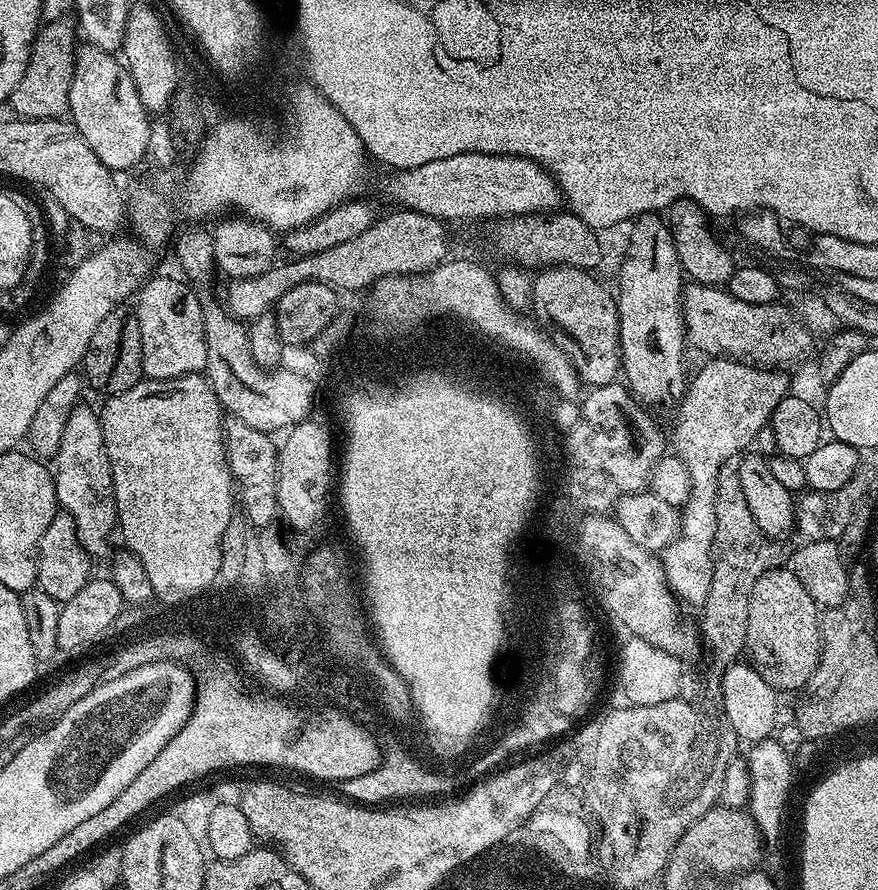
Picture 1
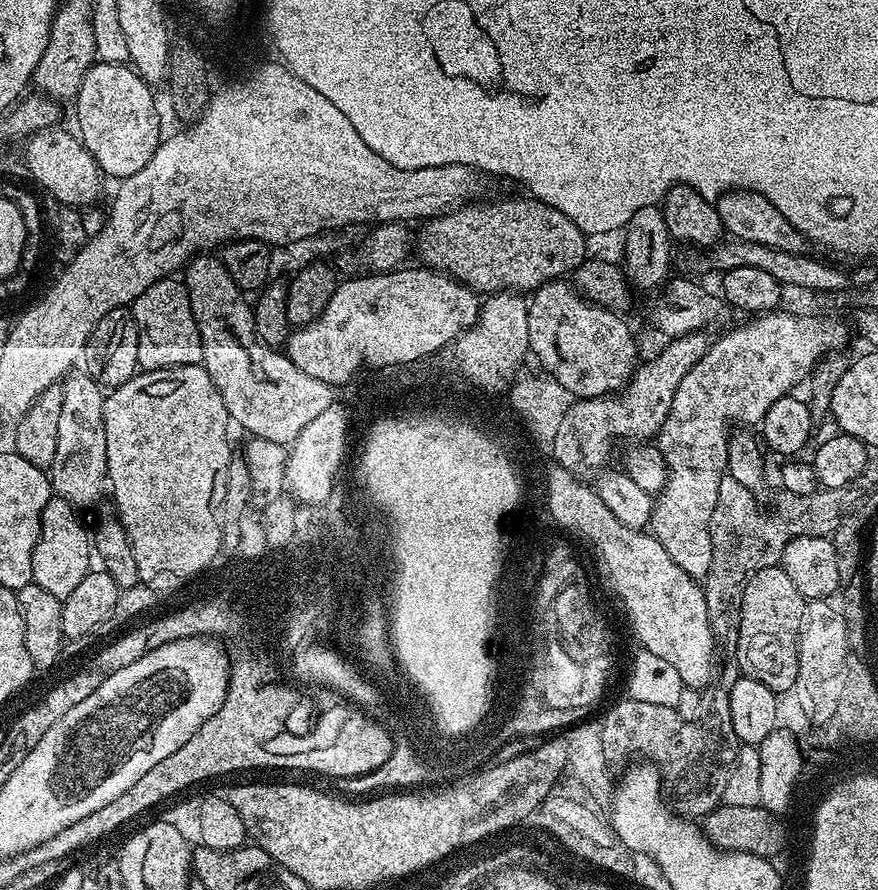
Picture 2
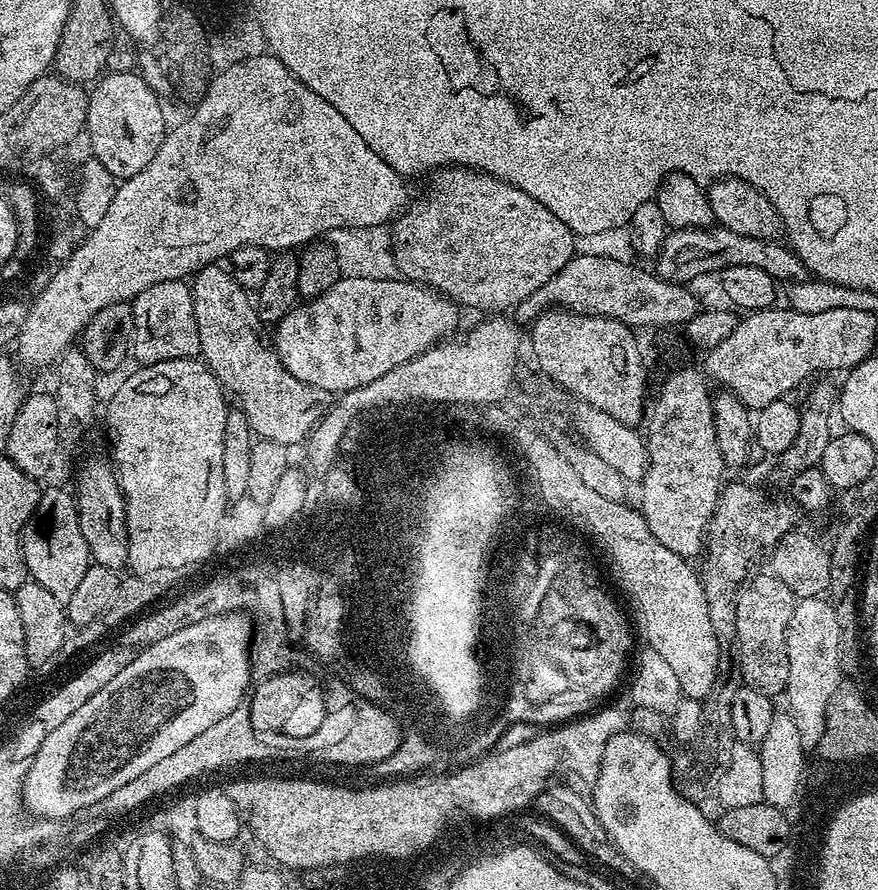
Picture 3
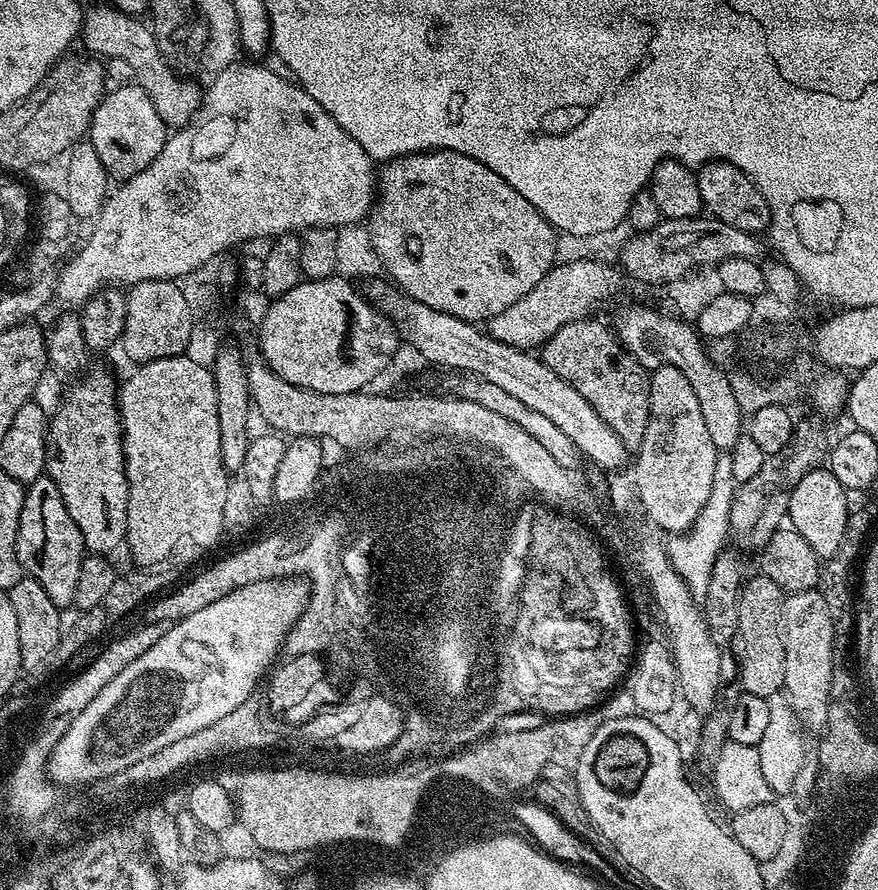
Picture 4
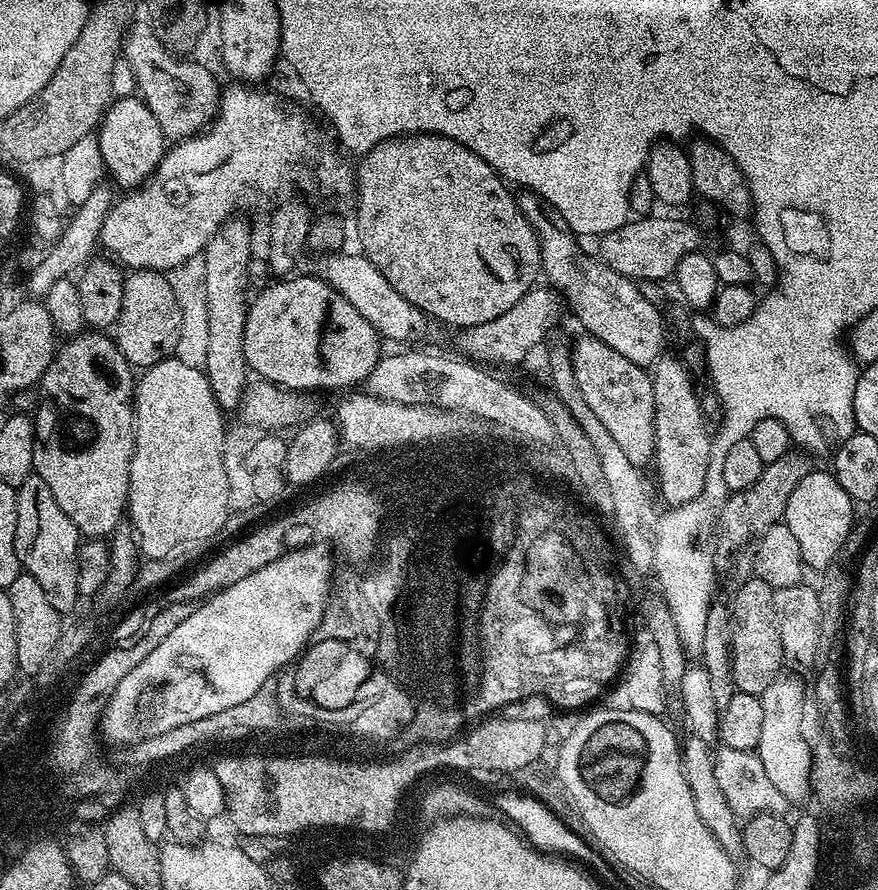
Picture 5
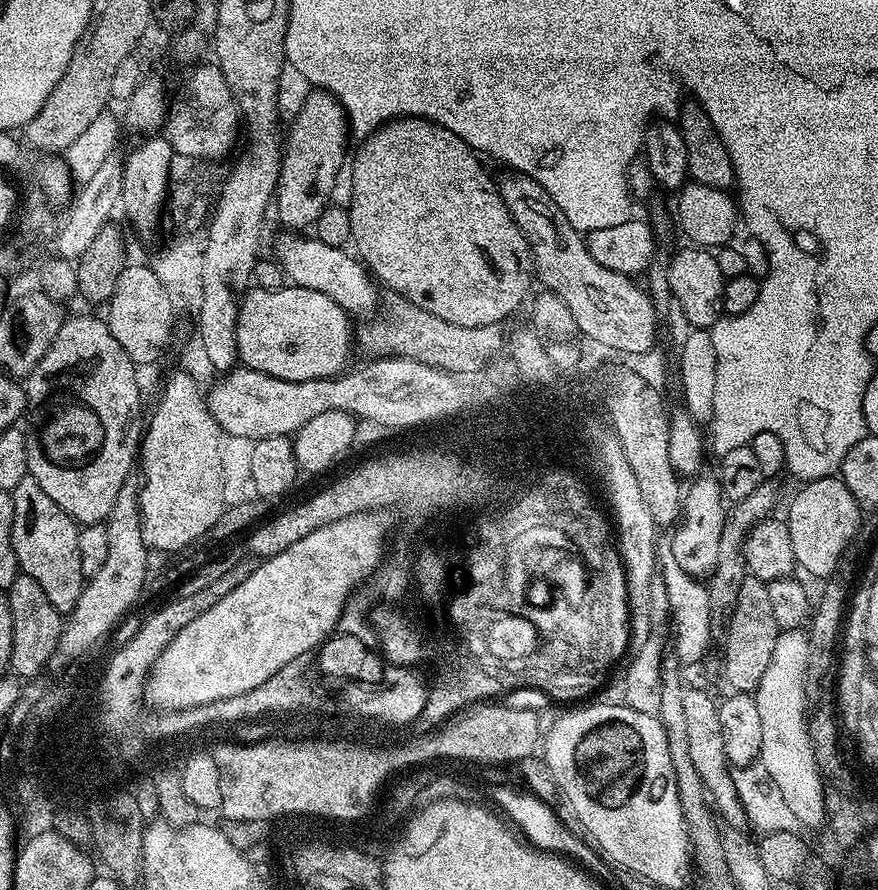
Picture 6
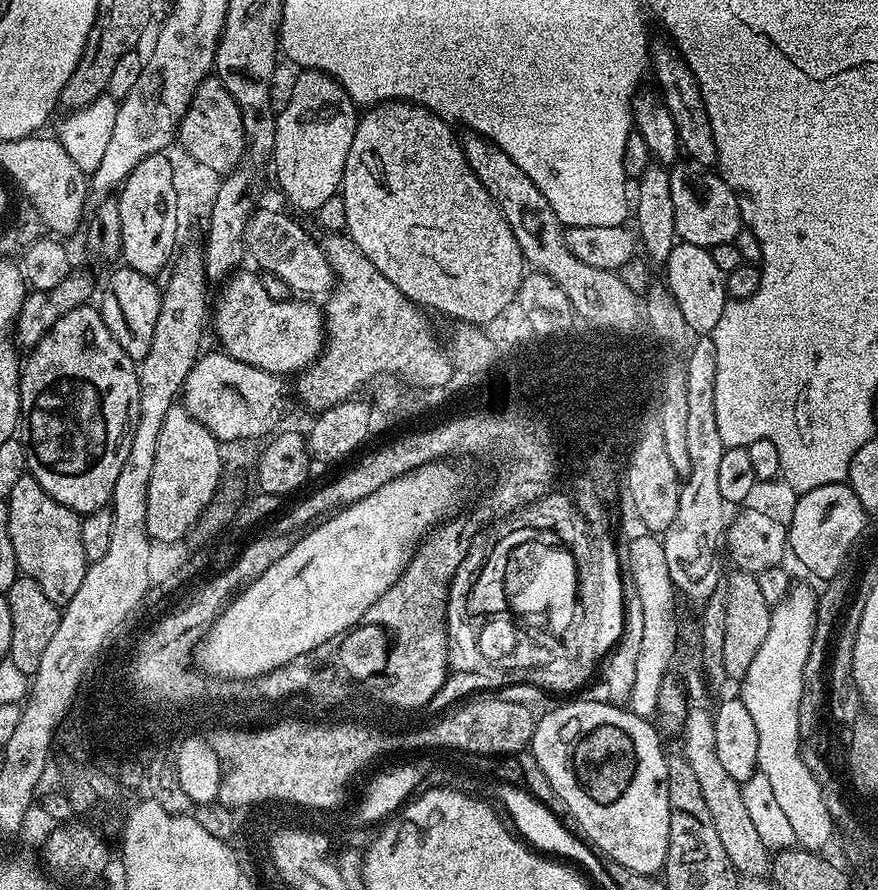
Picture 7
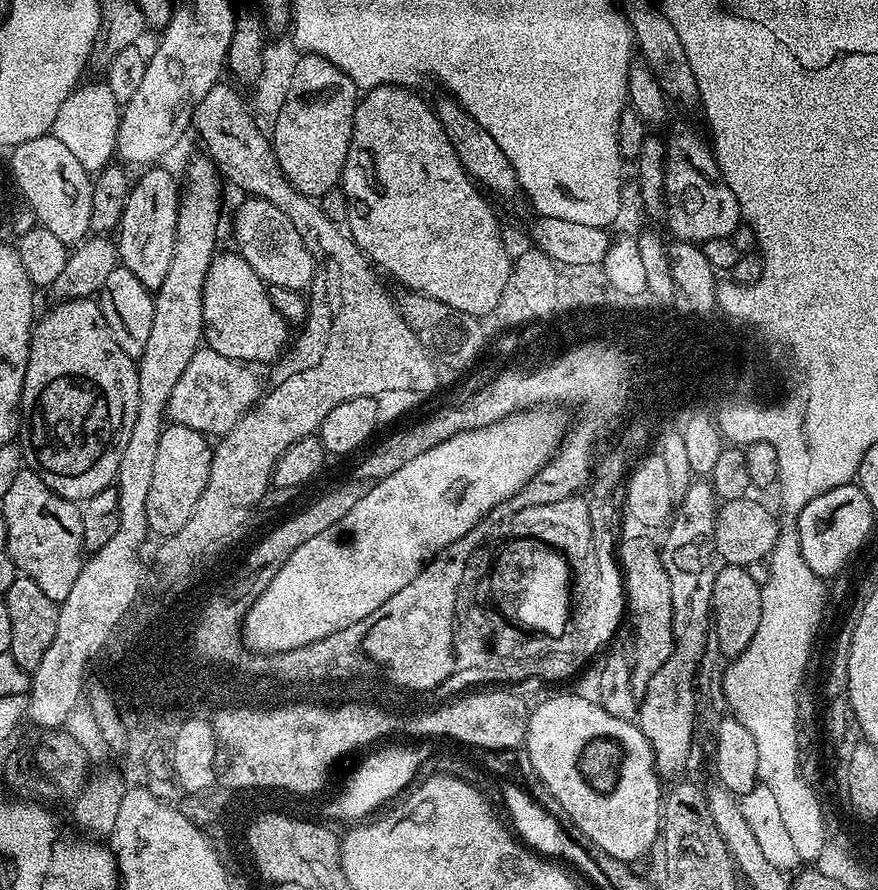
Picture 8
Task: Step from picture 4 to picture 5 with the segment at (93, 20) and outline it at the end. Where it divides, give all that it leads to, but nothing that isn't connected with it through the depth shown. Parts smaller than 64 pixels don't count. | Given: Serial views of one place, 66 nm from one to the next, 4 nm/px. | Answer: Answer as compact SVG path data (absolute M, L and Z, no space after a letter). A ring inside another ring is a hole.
M147 22L133 23L122 45L122 56L133 68L137 89L150 114L158 122L165 141L179 142L204 131L220 111L222 84L218 76L192 58L181 58L174 52L165 51Z

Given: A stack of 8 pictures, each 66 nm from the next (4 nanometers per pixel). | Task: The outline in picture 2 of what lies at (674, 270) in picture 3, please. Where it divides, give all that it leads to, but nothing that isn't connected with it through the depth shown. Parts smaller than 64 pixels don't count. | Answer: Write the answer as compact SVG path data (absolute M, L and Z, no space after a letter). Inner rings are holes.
M726 240L706 250L692 250L680 262L681 268L688 271L688 274L703 274L710 271L728 272L730 269L737 269L738 266L753 266L760 270L767 271L785 288L802 288L810 292L826 292L833 294L843 292L851 287L852 280L842 270L824 264L816 260L813 255L789 254L782 250L773 250L768 246L761 246L758 243L750 243L745 240Z

